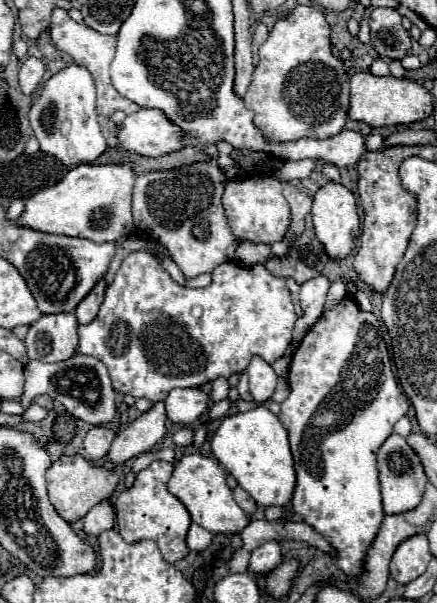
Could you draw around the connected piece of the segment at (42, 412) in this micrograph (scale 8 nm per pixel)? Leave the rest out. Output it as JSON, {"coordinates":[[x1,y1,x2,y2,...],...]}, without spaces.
{"coordinates":[[32,404,32,406,22,414,22,418,24,418,26,422,40,422,46,414,48,414,46,408,42,408,42,406,38,406,38,404]]}

